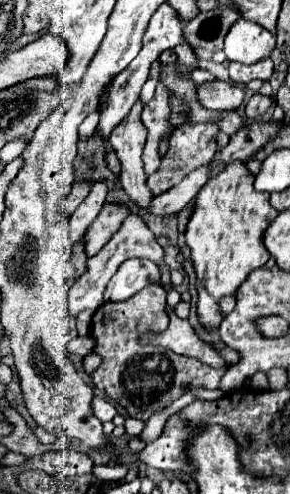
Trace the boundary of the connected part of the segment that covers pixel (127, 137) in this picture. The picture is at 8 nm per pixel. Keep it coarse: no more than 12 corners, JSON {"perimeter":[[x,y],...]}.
{"perimeter":[[136,101],[114,127],[110,143],[122,163],[120,185],[130,201],[148,209],[142,149],[144,109]]}

